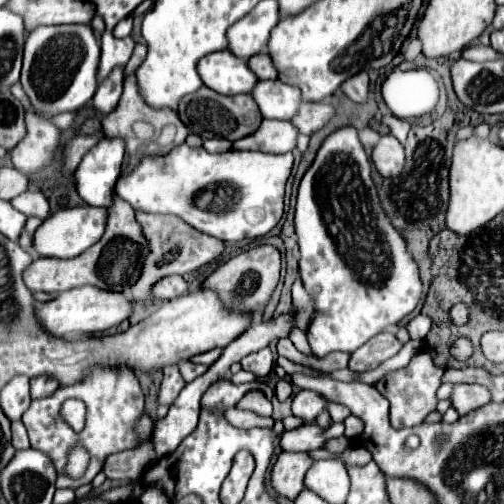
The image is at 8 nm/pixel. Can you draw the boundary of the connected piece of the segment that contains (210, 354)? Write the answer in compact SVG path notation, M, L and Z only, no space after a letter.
M211 349L207 353L199 353L199 355L193 355L189 361L193 363L205 363L205 365L213 365L221 355L221 349Z

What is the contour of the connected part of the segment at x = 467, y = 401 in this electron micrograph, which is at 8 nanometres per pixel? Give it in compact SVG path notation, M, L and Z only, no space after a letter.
M455 385L451 393L453 407L457 409L459 415L465 415L473 409L479 409L491 401L489 389L481 385Z

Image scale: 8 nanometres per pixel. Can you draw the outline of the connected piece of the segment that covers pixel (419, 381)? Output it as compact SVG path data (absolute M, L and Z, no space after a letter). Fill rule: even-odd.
M417 353L411 363L399 371L385 375L375 387L391 403L391 425L393 427L413 427L425 421L425 417L437 409L437 389L441 387L445 369L437 367L429 353Z

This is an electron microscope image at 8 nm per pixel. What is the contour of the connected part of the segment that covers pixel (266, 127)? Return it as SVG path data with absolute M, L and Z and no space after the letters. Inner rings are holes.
M263 119L261 127L255 135L239 139L233 143L235 149L247 151L263 151L263 153L287 153L297 147L299 131L293 127L291 121L269 121Z

